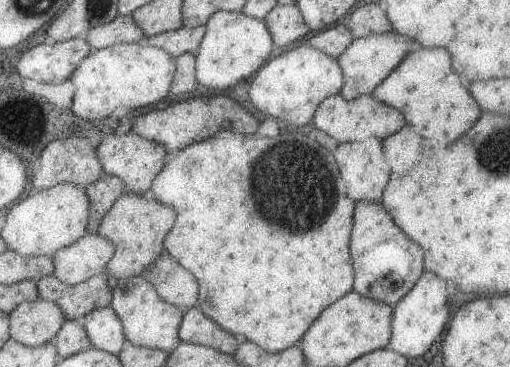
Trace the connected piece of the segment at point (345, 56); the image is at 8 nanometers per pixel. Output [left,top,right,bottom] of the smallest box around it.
[336,30,411,100]

